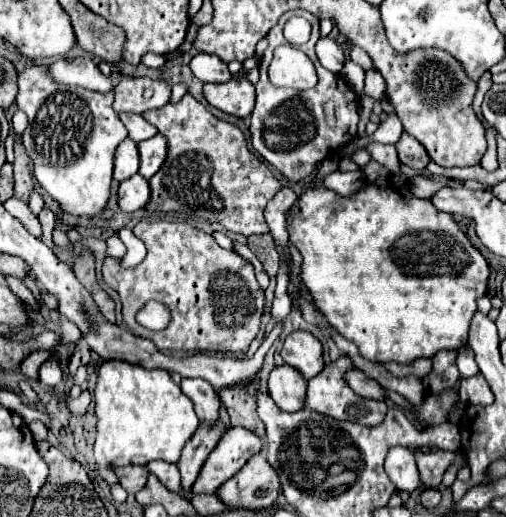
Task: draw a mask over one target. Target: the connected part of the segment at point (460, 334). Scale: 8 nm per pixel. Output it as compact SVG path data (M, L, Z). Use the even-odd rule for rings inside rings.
M381 175L375 181L365 181L365 185L355 191L349 197L343 197L327 187L309 187L299 195L297 201L299 213L291 215L291 211L285 213L287 217L287 231L289 231L289 241L297 247L297 251L303 257L301 263L301 283L311 295L315 307L319 307L329 323L347 339L355 341L359 347L359 353L369 359L369 361L379 361L379 363L411 363L421 357L433 357L441 349L459 349L467 343L467 331L469 331L469 321L473 313L477 311L477 299L485 295L487 291L487 279L489 279L489 267L483 255L471 245L467 235L457 227L457 221L453 215L447 215L445 211L435 209L431 199L421 199L415 197L413 191L409 189L407 179L401 175Z

